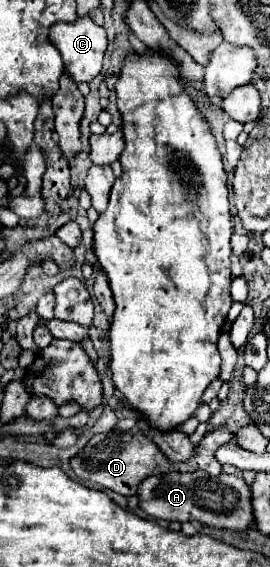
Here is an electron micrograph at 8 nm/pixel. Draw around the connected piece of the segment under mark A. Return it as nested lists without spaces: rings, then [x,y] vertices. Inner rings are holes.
[[[202,470],[196,472],[168,472],[160,476],[146,478],[138,490],[140,506],[152,518],[162,520],[198,520],[202,524],[232,530],[232,532],[246,532],[254,528],[254,514],[252,514],[252,490],[240,476],[220,474],[212,480],[210,474]]]

